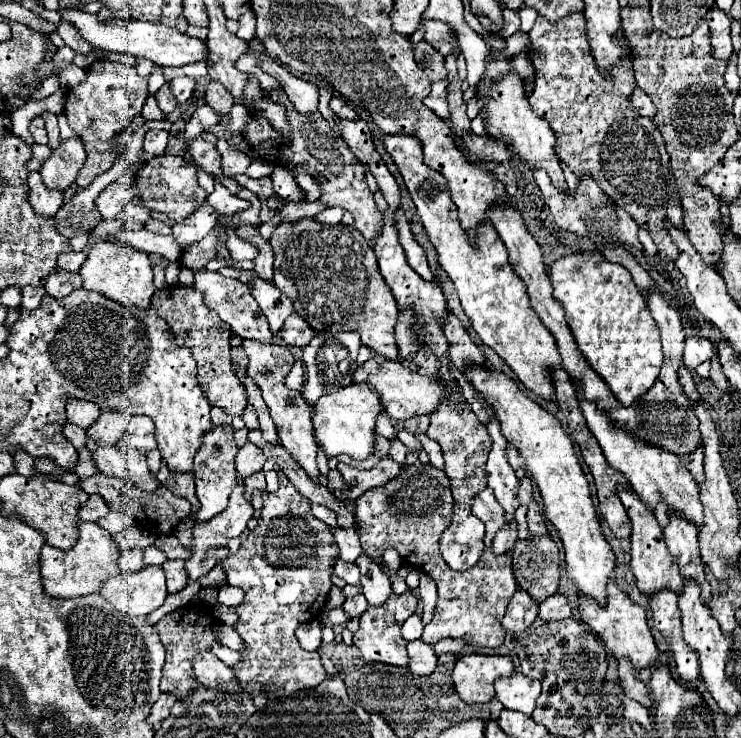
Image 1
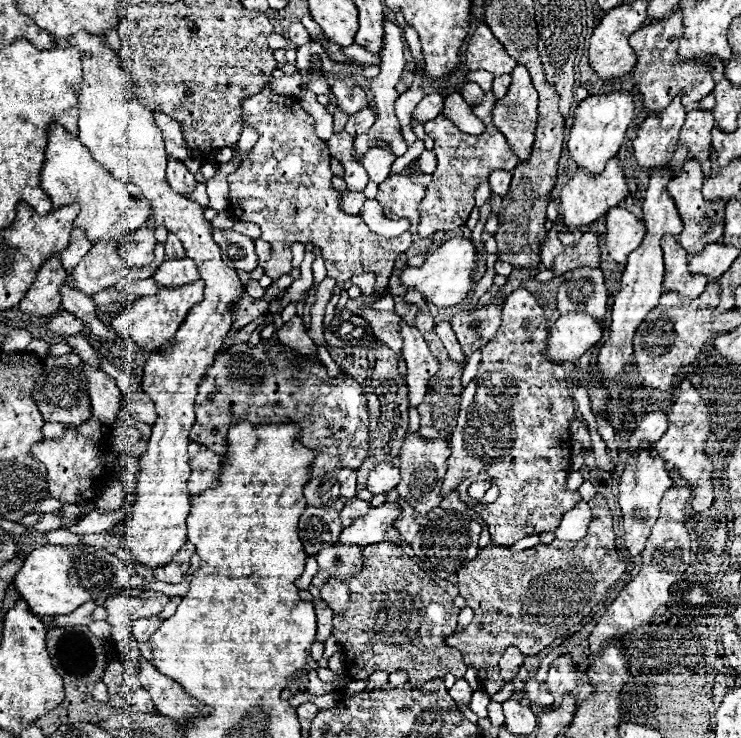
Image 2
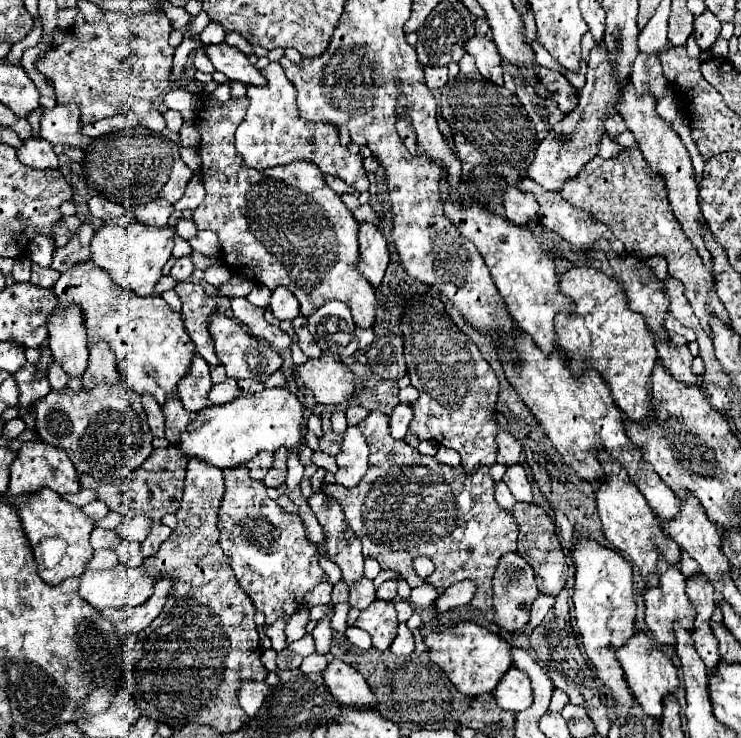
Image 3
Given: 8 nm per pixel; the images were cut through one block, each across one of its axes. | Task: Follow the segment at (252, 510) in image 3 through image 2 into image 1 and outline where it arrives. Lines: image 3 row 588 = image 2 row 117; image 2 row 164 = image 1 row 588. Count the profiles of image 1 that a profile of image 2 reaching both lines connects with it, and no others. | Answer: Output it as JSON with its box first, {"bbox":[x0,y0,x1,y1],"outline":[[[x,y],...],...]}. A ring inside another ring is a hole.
{"bbox":[222,472,338,700],"outline":[[[280,472],[280,488],[276,494],[264,494],[264,508],[262,518],[258,520],[258,526],[252,534],[248,534],[248,540],[240,544],[240,550],[230,556],[228,560],[222,560],[224,572],[228,576],[230,586],[238,586],[244,590],[244,602],[234,608],[238,614],[236,632],[246,644],[246,650],[240,654],[240,666],[234,666],[234,674],[240,682],[256,682],[264,686],[264,692],[270,692],[268,698],[274,700],[278,696],[288,696],[298,690],[310,690],[318,686],[324,678],[324,666],[320,662],[318,652],[306,652],[300,648],[294,632],[300,624],[314,620],[322,614],[322,606],[326,604],[326,596],[330,590],[330,576],[332,566],[338,558],[338,546],[334,542],[332,530],[312,516],[310,502],[298,490],[290,484],[290,480]]]}

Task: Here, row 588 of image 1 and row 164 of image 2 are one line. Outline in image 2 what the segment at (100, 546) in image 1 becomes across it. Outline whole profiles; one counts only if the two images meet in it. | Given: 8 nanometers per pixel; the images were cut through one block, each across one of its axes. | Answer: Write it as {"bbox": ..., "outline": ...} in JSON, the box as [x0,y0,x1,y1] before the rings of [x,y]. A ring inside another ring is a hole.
{"bbox":[42,126,150,248],"outline":[[[52,126],[48,132],[46,162],[42,168],[42,190],[50,196],[54,208],[64,204],[80,204],[78,218],[74,220],[76,228],[82,228],[92,244],[100,240],[112,240],[116,248],[124,240],[132,240],[132,234],[148,220],[150,204],[142,196],[140,188],[134,184],[124,184],[114,180],[108,170],[104,170],[78,138],[70,136],[62,126]]]}

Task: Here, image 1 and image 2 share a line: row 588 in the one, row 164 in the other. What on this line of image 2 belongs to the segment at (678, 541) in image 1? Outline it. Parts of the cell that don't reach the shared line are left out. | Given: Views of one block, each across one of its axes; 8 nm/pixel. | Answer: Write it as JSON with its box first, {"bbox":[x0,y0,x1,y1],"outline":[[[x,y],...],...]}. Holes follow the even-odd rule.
{"bbox":[680,108,716,174],"outline":[[[692,108],[686,114],[686,122],[680,132],[680,142],[684,142],[690,152],[688,158],[698,160],[702,164],[704,174],[710,172],[710,130],[716,124],[710,110]]]}

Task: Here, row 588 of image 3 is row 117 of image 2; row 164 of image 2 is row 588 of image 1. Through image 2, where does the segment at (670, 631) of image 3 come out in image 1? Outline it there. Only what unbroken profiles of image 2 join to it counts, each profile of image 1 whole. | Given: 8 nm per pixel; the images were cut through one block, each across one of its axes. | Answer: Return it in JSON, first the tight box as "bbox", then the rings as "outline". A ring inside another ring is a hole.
{"bbox":[618,484,684,594],"outline":[[[622,484],[618,486],[618,496],[630,516],[630,522],[632,522],[632,534],[630,534],[630,542],[632,542],[632,560],[630,560],[630,568],[636,576],[636,582],[638,582],[638,588],[646,594],[652,594],[656,590],[674,590],[674,592],[680,592],[684,588],[684,578],[680,576],[680,570],[676,566],[676,562],[672,560],[670,552],[666,550],[666,542],[664,542],[664,536],[662,536],[662,528],[654,516],[654,512],[644,506],[644,502],[638,498],[638,494],[632,490],[632,488],[624,488]]]}

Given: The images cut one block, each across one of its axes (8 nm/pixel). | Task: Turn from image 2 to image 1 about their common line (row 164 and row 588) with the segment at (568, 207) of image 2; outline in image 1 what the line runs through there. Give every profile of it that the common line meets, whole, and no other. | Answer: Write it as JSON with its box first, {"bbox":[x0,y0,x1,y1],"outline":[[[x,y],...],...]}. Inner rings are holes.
{"bbox":[578,580,658,670],"outline":[[[608,580],[606,586],[606,604],[596,602],[594,598],[580,594],[578,596],[578,608],[580,608],[580,616],[582,620],[592,626],[592,630],[600,636],[600,640],[612,650],[612,654],[620,660],[620,658],[628,658],[636,670],[646,668],[648,664],[652,664],[658,658],[658,648],[654,644],[652,632],[646,624],[646,610],[638,604],[634,604],[620,588],[614,580]]]}

